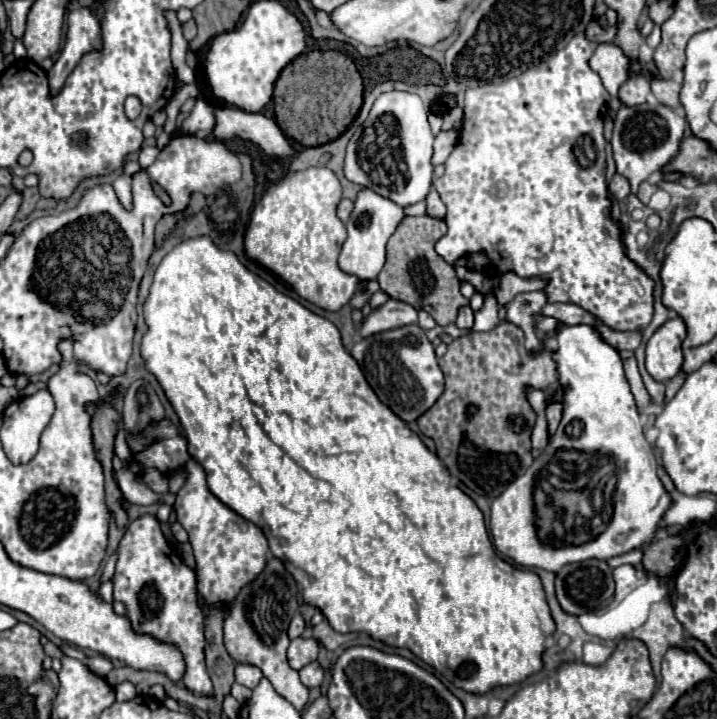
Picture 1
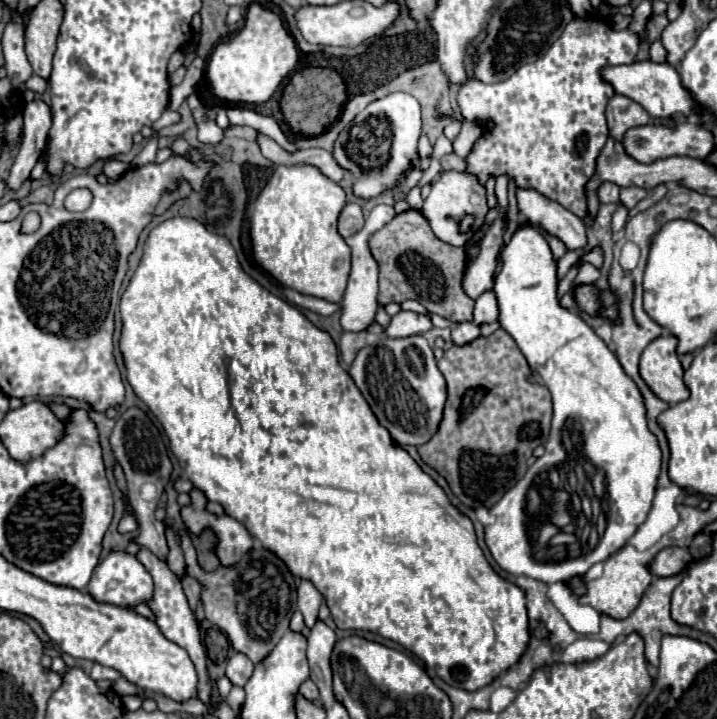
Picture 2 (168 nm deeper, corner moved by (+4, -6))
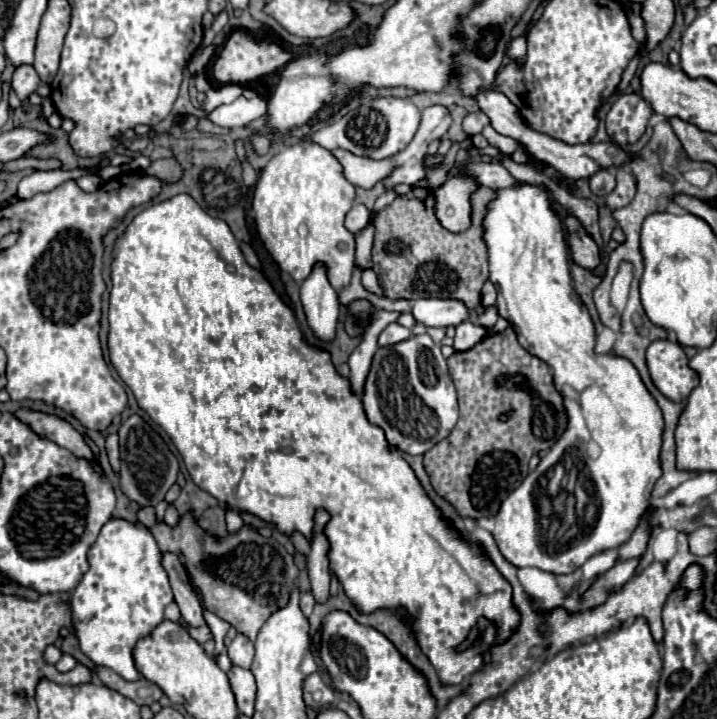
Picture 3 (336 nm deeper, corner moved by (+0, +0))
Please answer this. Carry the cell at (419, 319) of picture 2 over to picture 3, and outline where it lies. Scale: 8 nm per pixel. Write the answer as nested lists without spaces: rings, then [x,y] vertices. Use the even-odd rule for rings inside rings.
[[[418,298],[414,300],[412,316],[418,324],[446,328],[464,322],[468,318],[468,310],[466,306],[462,306],[462,302],[454,302],[454,300]]]

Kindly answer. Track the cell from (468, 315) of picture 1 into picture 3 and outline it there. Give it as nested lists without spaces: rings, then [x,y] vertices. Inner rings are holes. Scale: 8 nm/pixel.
[[[464,320],[462,324],[456,326],[456,336],[454,336],[454,350],[468,350],[470,346],[478,344],[488,330],[484,326],[478,326],[470,320]]]

